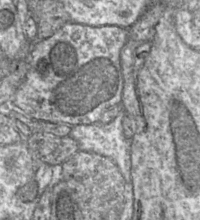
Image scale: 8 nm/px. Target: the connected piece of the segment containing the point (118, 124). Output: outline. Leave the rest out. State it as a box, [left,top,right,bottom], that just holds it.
[69,109,131,185]

